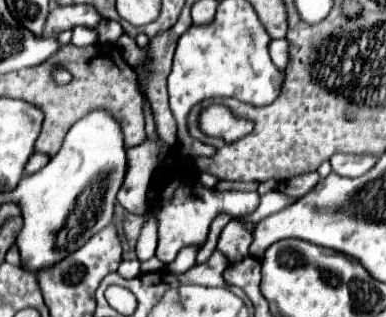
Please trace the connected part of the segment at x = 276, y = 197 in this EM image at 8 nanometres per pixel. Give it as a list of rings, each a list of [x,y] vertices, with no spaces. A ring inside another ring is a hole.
[[[274,190],[260,196],[260,202],[257,209],[250,215],[239,218],[245,222],[257,224],[260,220],[268,217],[270,214],[279,212],[286,206],[292,204],[292,198],[286,198],[286,195],[280,191]]]

